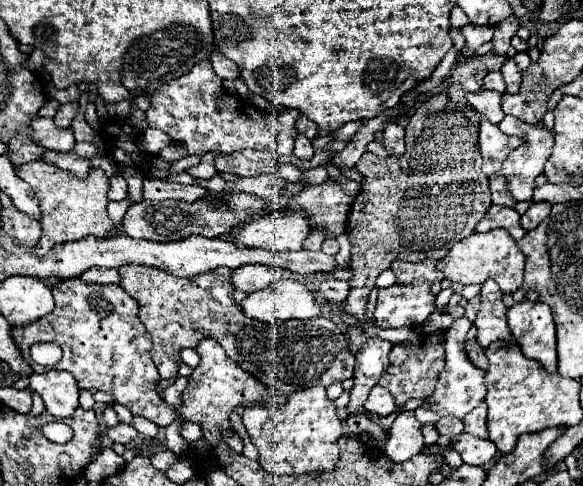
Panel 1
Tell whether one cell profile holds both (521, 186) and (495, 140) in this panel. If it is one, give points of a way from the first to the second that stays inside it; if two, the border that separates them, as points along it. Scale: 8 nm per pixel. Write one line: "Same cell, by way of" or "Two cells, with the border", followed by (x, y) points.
Two cells, with the border (499, 125), (499, 128), (505, 134), (524, 138), (523, 146), (511, 152), (503, 162), (499, 176)

